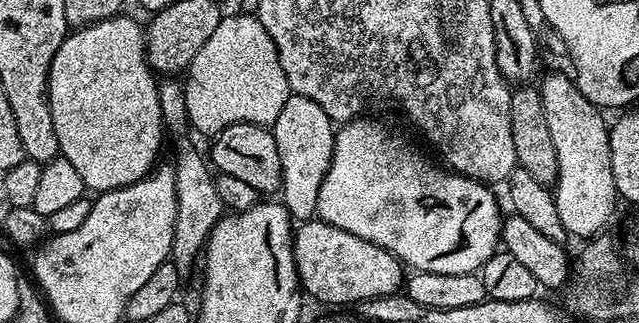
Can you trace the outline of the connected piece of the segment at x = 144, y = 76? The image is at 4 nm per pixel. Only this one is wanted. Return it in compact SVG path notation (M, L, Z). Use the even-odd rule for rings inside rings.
M126 17L109 18L108 20L94 22L90 26L79 26L71 29L66 39L60 44L60 48L56 52L51 64L47 88L50 96L52 123L55 124L56 139L59 140L58 152L61 157L68 160L68 164L72 164L72 168L76 168L76 172L80 172L80 180L84 180L86 189L90 192L124 188L128 184L136 184L140 179L147 177L159 161L158 149L162 146L162 140L164 142L160 100L157 98L158 82L156 81L155 71L150 69L150 63L146 61L146 35L144 33L144 26L143 23L138 23L136 19Z

